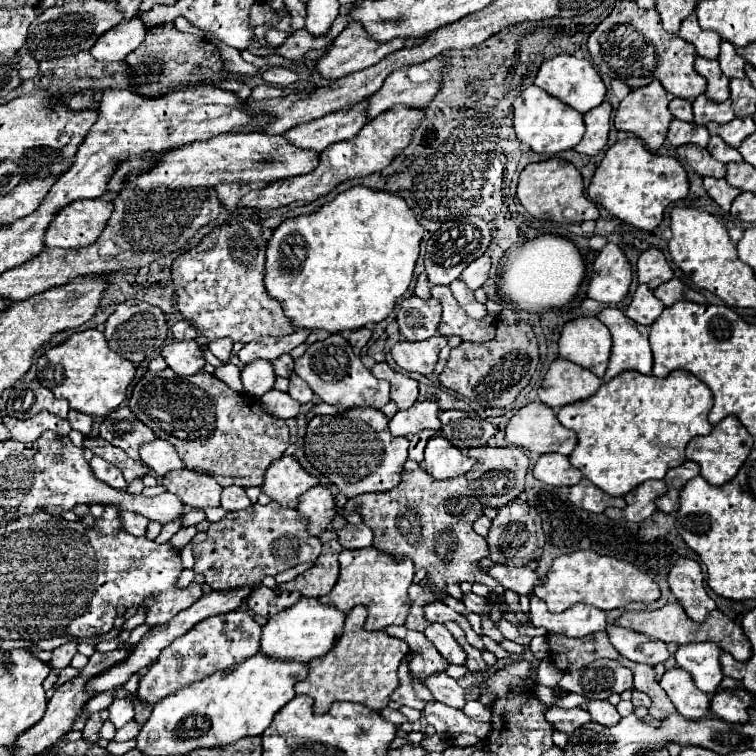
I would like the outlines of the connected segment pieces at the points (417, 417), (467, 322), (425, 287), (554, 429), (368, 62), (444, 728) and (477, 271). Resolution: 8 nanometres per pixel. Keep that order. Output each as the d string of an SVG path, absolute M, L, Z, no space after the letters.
M420 401L414 403L412 407L398 411L394 419L390 421L390 433L394 437L408 437L424 429L434 429L440 431L440 409L436 401Z
M434 285L432 287L432 297L440 301L444 313L442 313L442 321L440 321L440 335L452 337L458 335L464 341L490 341L496 333L496 325L494 319L486 317L486 319L470 319L466 315L466 311L458 305L458 301L454 299L454 295L450 293L450 287L444 285Z
M422 273L422 275L418 275L418 279L416 279L416 287L414 287L414 295L416 297L420 297L420 299L430 299L430 281L426 279L426 273Z
M540 401L524 405L506 427L506 441L514 447L524 447L532 453L562 453L570 455L576 447L576 435L562 427L554 409Z
M352 21L338 37L334 47L316 61L316 73L320 73L326 79L342 79L354 71L362 71L366 67L372 67L386 55L402 49L406 45L406 39L390 39L386 43L380 43L372 39L362 23Z
M440 701L426 703L424 717L430 725L436 727L438 735L448 735L448 737L458 737L460 733L472 733L484 741L492 729L492 723L478 723L466 717L462 711L454 711L452 707L446 707Z
M484 253L480 259L472 261L464 273L460 275L460 279L470 287L470 289L480 289L486 279L488 279L488 271L490 271L490 255Z

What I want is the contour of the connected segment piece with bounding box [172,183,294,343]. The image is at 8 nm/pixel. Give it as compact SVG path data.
M222 183L216 187L218 199L232 211L230 225L214 229L198 247L182 253L172 265L174 291L178 295L178 311L190 321L208 341L230 337L232 341L256 341L264 337L284 337L294 331L290 319L282 315L282 307L264 291L264 259L266 241L260 235L260 221L250 211L236 215L238 201L254 189L264 189L264 183Z

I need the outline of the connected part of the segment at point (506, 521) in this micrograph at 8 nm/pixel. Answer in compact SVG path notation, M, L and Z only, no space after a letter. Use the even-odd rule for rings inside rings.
M516 499L514 503L502 507L498 511L496 519L492 521L490 533L488 533L488 545L490 545L490 559L494 563L506 563L510 567L522 567L530 561L538 561L544 547L544 533L542 533L542 519L534 507L524 503L522 499Z

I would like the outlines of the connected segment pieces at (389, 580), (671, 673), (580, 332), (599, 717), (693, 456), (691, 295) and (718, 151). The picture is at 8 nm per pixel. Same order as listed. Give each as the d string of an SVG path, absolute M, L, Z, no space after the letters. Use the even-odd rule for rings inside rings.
M376 547L366 549L344 549L340 553L340 577L334 589L320 597L322 603L332 603L340 611L348 613L356 605L364 605L368 609L366 629L378 631L388 625L404 625L410 609L408 587L414 579L414 563L410 559L396 559L392 555L382 555Z
M680 667L668 669L662 675L660 685L680 715L688 719L700 719L710 711L710 695L700 691L690 673L682 671Z
M578 317L568 321L558 341L562 359L592 371L600 379L604 377L610 361L610 345L610 331L600 323L598 317Z
M590 701L586 711L592 715L594 723L600 723L604 727L612 727L620 721L620 715L618 715L616 707L610 705L608 701Z
M730 415L730 417L722 419L718 425L714 425L714 431L710 435L692 439L688 443L688 447L686 447L686 457L690 461L696 461L700 465L700 475L708 483L712 483L712 485L724 485L726 481L734 479L734 475L738 473L738 469L742 467L742 463L750 455L752 443L754 443L754 437L746 431L746 427L734 415Z
M670 279L666 283L662 283L662 287L658 287L654 291L654 295L666 305L670 307L672 303L676 301L694 301L694 303L706 303L706 297L696 291L696 289L690 289L686 283L682 283L680 279Z
M712 135L712 137L710 137L710 143L708 143L706 149L710 151L712 157L716 157L716 159L722 161L722 163L730 163L730 161L740 163L740 161L742 161L740 151L734 149L734 147L730 147L730 145L726 145L724 139L720 139L718 135Z

